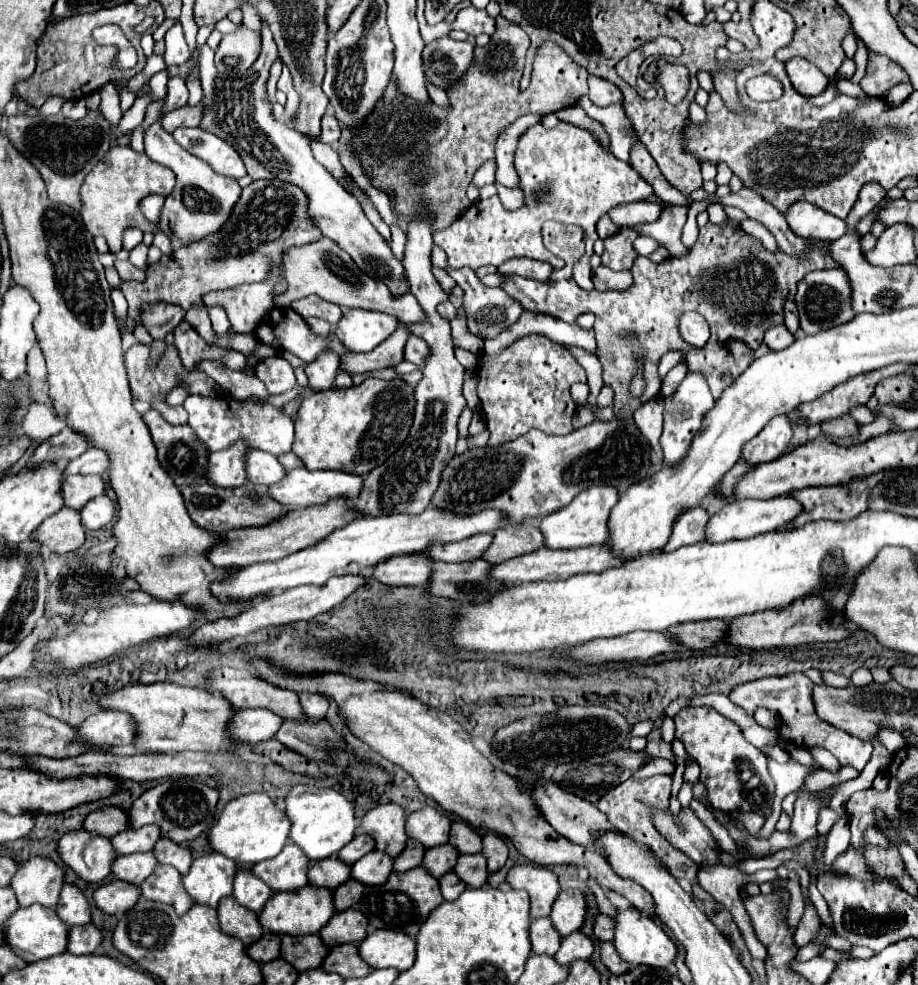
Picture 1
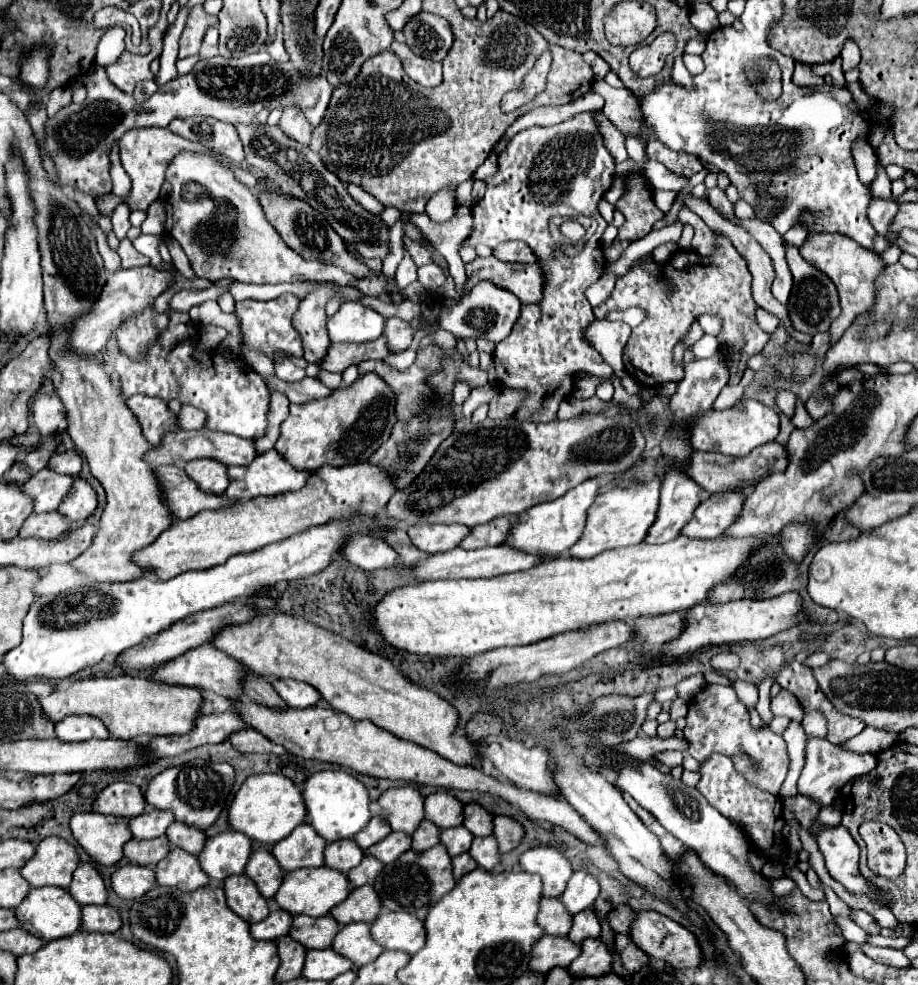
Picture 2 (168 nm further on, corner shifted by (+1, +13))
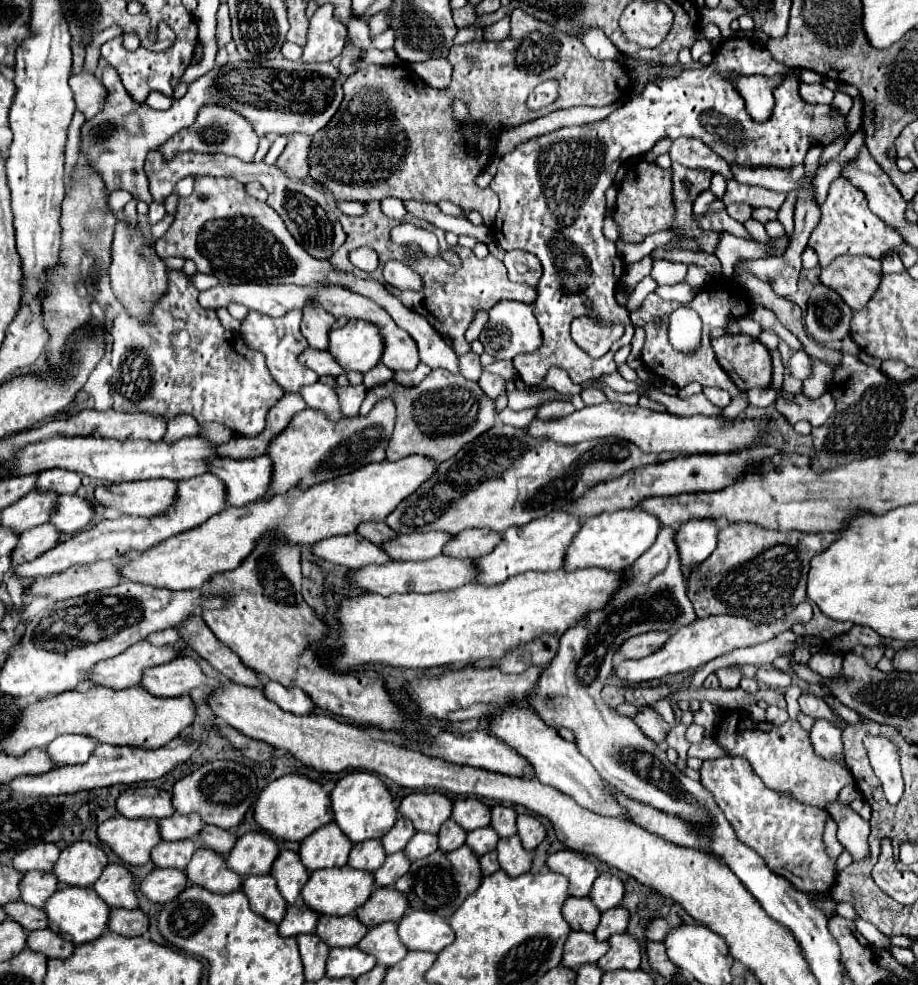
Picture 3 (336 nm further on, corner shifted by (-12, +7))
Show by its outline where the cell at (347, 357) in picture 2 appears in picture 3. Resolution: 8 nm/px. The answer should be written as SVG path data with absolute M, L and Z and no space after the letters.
M307 348L299 356L299 362L309 366L311 370L315 370L317 374L325 374L325 376L341 376L341 374L345 374L345 368L339 366L339 362L329 352L321 352L321 350L315 350L315 348Z

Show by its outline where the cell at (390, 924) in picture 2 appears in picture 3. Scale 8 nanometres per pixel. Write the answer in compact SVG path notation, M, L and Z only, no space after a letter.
M421 910L407 912L399 922L399 938L407 950L421 950L439 954L455 938L451 926L437 914L427 914Z

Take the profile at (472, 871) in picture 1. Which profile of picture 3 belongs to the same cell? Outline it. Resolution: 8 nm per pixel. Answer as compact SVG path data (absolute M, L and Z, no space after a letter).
M511 836L511 838L501 838L497 844L497 860L501 870L505 870L511 878L521 876L523 872L529 870L531 860L533 860L533 852L523 850L519 836Z

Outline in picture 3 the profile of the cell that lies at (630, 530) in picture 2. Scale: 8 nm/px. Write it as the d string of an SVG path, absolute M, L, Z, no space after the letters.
M639 508L633 510L617 510L617 512L601 512L593 518L587 518L567 548L565 558L565 570L577 570L577 568L609 568L609 570L621 570L631 566L645 550L651 548L659 534L661 522L657 516L643 512Z

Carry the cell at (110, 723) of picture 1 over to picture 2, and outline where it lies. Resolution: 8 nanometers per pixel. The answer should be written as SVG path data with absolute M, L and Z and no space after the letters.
M66 716L56 724L56 738L60 742L84 742L90 738L108 738L108 730L92 716Z

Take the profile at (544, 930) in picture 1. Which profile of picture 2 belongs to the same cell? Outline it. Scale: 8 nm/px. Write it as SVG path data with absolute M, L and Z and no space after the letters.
M542 898L538 924L546 930L546 934L566 936L572 928L572 916L566 912L566 906L560 902L560 898Z

